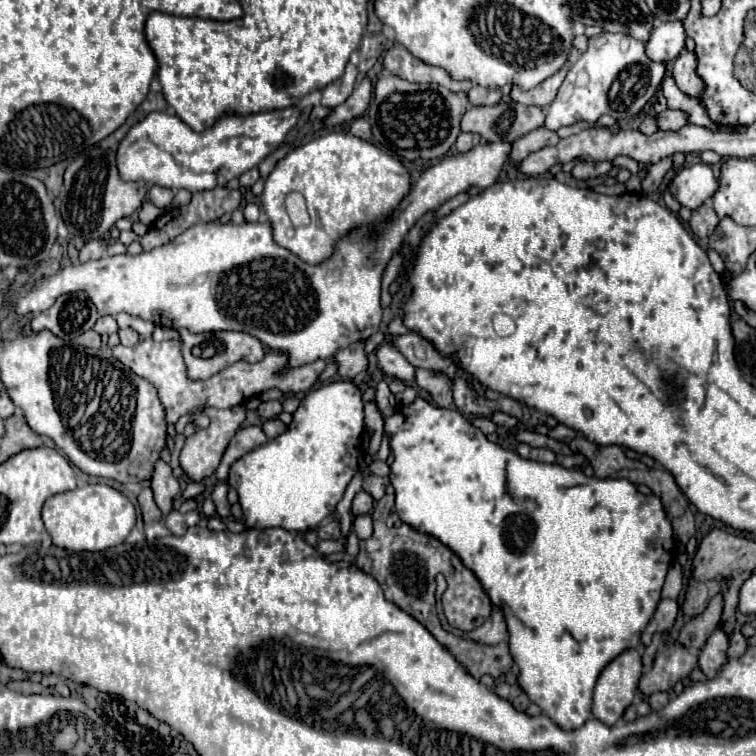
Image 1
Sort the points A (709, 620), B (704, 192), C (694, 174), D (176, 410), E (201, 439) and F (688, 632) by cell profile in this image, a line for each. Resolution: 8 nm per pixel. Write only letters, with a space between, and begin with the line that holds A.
A F
B C
D
E

